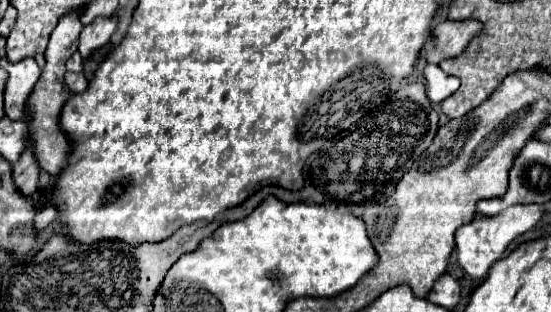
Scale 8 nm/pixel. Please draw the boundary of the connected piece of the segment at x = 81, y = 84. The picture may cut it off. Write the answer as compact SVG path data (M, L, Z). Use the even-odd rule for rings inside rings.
M65 73L65 83L73 93L83 93L89 87L89 81L83 77L83 73Z

